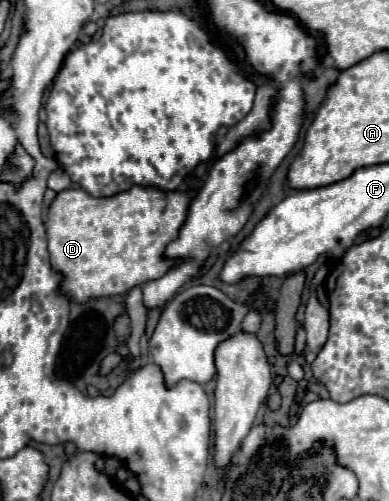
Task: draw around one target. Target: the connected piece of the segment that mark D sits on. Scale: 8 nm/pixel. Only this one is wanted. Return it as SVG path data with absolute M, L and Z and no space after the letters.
M132 186L130 190L124 190L122 194L114 194L110 198L94 198L82 188L70 188L56 194L54 204L50 206L46 216L46 234L52 266L66 276L62 290L70 298L86 302L90 298L126 294L134 286L142 286L164 276L176 264L174 260L164 256L164 250L174 238L178 238L194 196L194 190L164 192L156 186Z

